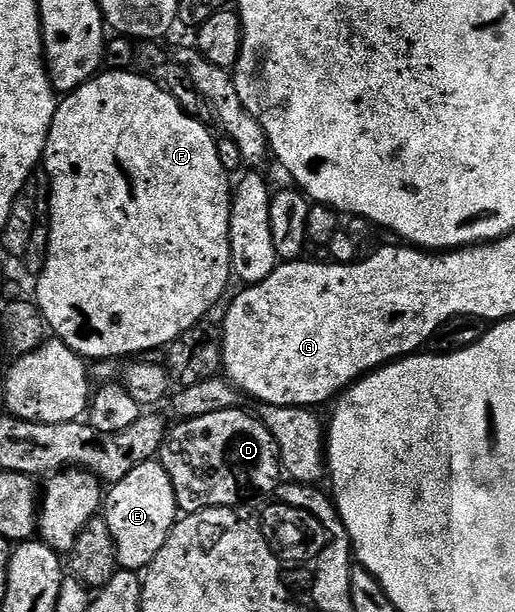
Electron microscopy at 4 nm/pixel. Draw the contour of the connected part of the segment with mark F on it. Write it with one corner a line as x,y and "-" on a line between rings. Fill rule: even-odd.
101,71
85,81
71,93
60,98
53,122
47,135
43,170
49,176
49,225
44,249
45,266
36,278
35,304
46,326
56,340
71,347
82,359
100,359
134,355
149,355
152,349
164,350
183,331
204,322
209,308
225,293
231,282
231,247
229,246
229,220
233,189
230,174
219,161
216,136
209,134
210,126
198,121
180,106
169,90
155,82
152,76
140,77
134,71

